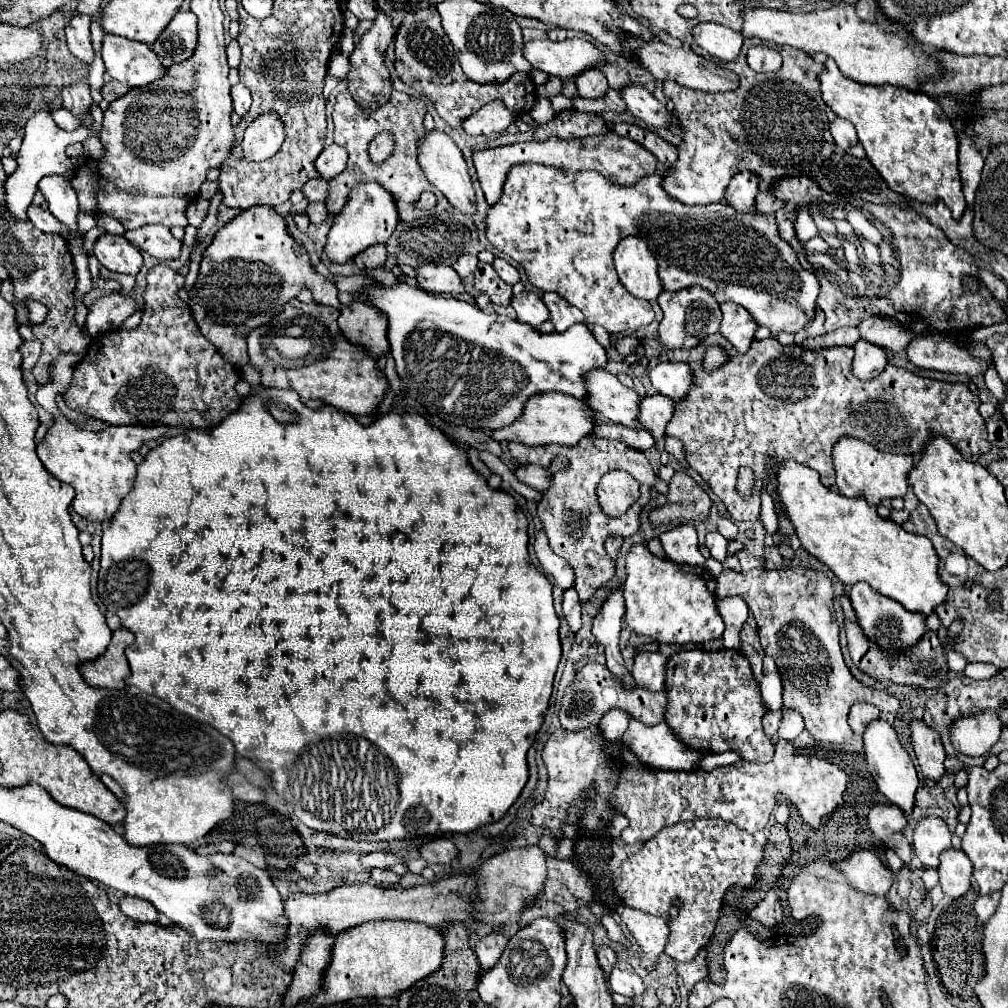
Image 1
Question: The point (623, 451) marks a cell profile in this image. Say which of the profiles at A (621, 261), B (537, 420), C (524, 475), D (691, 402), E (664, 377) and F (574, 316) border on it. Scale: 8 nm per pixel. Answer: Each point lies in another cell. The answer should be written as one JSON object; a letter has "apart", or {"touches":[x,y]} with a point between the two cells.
{"A":"apart","B":{"touches":[550,443]},"C":{"touches":[535,463]},"D":"apart","E":"apart","F":"apart"}

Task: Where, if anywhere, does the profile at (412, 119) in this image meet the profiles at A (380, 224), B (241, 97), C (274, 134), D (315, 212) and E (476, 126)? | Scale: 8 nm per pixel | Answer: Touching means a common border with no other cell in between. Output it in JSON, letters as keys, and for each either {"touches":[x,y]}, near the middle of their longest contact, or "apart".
{"A":{"touches":[383,187]},"B":"apart","C":"apart","D":{"touches":[326,209]},"E":"apart"}

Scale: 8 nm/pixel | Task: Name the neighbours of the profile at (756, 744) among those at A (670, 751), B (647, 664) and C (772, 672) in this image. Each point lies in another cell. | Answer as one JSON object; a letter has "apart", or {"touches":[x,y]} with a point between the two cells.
{"A":{"touches":[681,739]},"B":{"touches":[664,674]},"C":{"touches":[761,696]}}

